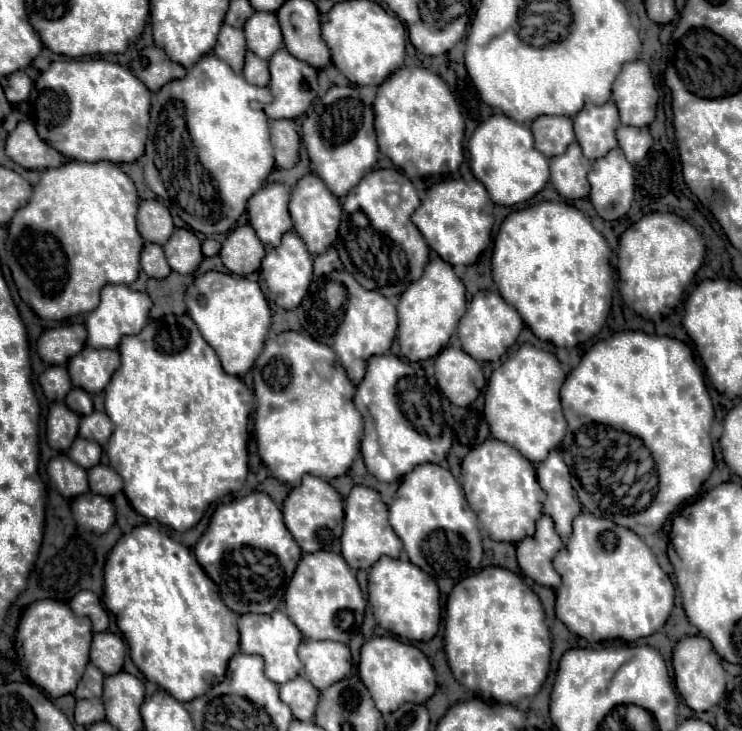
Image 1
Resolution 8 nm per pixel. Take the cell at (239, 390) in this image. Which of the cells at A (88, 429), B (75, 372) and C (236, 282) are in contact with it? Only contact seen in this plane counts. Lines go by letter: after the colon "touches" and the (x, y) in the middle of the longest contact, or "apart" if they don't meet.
A: touches (113, 427)
B: touches (115, 369)
C: touches (212, 347)

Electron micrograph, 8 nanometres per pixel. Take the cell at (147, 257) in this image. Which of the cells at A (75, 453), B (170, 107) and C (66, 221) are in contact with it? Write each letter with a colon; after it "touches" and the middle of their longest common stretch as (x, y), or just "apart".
A: apart
B: apart
C: touches (139, 258)

